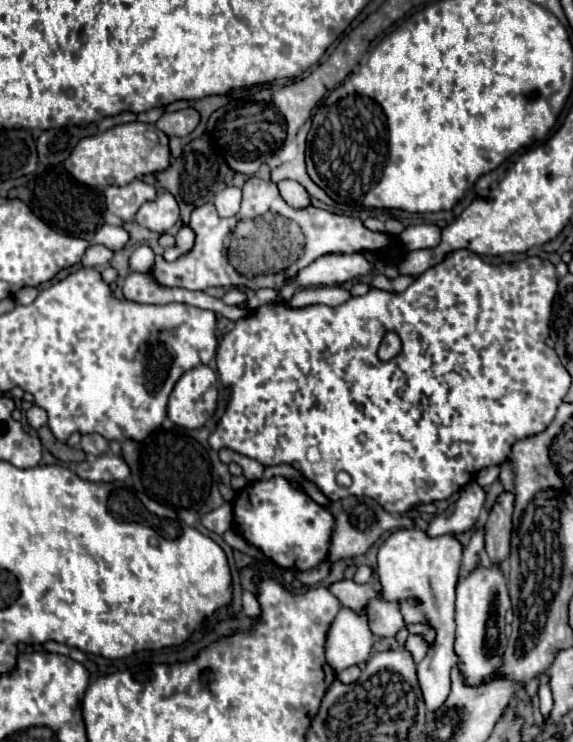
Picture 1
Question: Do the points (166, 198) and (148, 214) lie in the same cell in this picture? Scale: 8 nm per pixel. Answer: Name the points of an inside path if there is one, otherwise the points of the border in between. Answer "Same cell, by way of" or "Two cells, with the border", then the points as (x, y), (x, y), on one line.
Same cell, by way of (153, 218)

